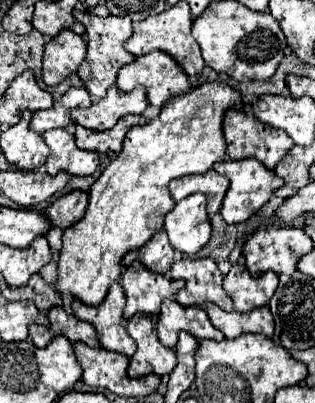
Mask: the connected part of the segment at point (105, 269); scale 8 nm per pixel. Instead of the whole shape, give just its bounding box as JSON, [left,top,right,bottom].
[55,82,241,306]

